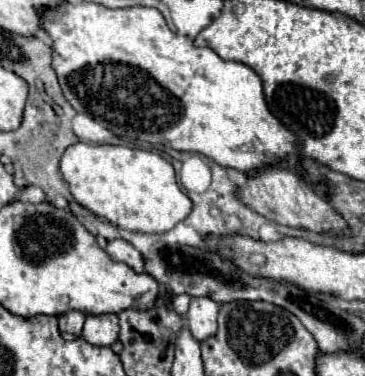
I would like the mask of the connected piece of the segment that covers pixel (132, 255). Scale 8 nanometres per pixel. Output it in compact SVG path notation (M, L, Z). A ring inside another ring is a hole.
M115 238L107 242L105 252L111 256L111 260L117 262L125 262L127 266L131 266L135 272L143 272L143 256L139 254L139 250L135 250L135 246L123 238Z

